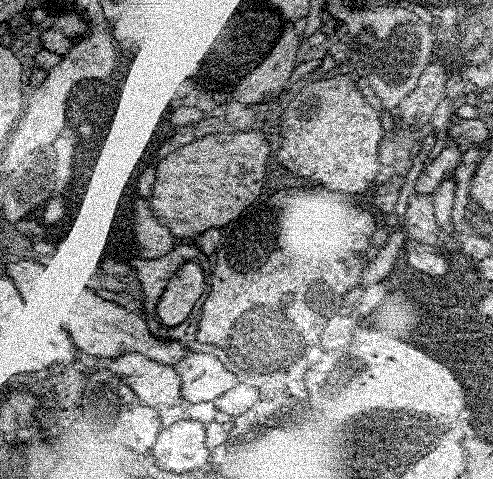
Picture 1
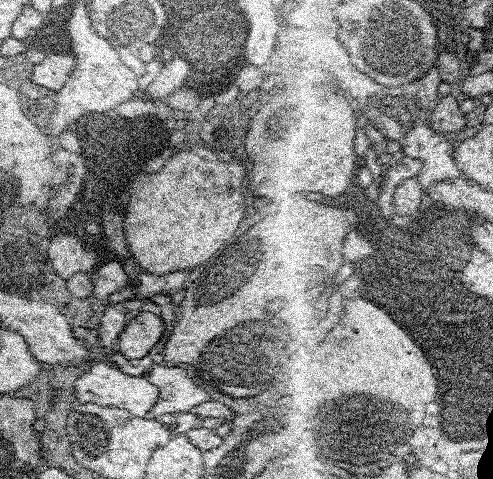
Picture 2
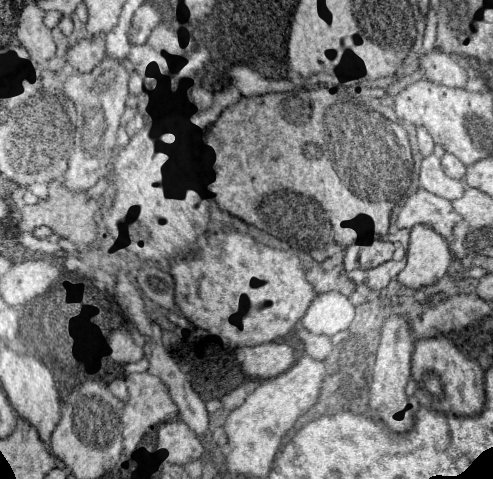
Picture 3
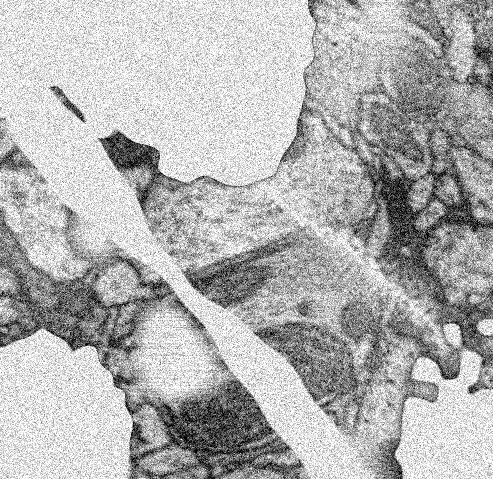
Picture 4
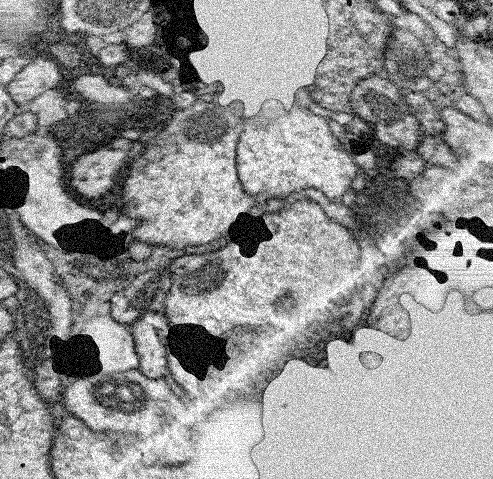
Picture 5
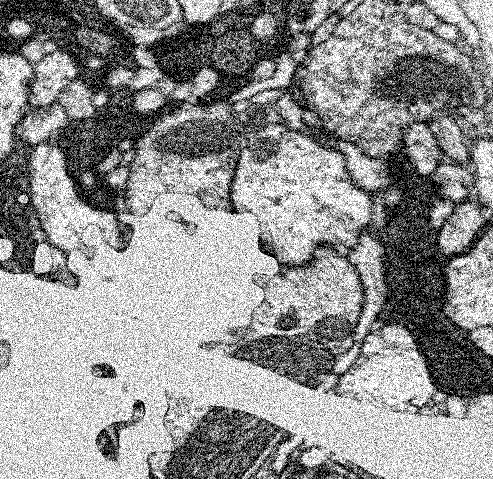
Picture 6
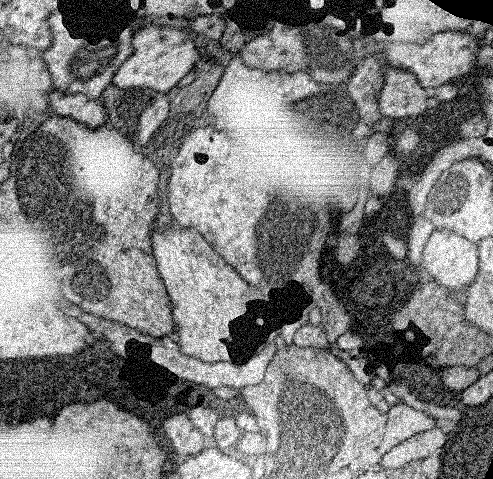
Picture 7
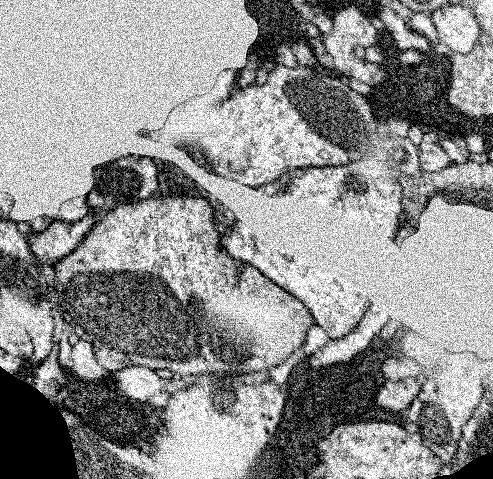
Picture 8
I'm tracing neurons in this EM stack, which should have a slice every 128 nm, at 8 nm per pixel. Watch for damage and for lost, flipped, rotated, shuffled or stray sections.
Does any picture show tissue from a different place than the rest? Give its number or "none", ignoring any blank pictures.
none

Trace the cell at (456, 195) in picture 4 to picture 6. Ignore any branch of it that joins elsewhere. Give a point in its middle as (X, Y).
(454, 182)

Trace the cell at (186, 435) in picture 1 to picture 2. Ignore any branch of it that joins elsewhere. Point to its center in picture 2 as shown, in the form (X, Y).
(179, 463)

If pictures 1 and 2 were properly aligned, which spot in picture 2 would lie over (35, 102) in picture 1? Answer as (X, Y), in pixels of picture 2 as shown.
(47, 123)

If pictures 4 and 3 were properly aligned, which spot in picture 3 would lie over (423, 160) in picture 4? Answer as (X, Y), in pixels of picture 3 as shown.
(112, 80)

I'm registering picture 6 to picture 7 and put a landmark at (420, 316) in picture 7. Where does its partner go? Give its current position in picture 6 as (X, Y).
(249, 9)

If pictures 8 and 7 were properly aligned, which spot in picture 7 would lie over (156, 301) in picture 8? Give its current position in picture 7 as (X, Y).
(75, 200)

